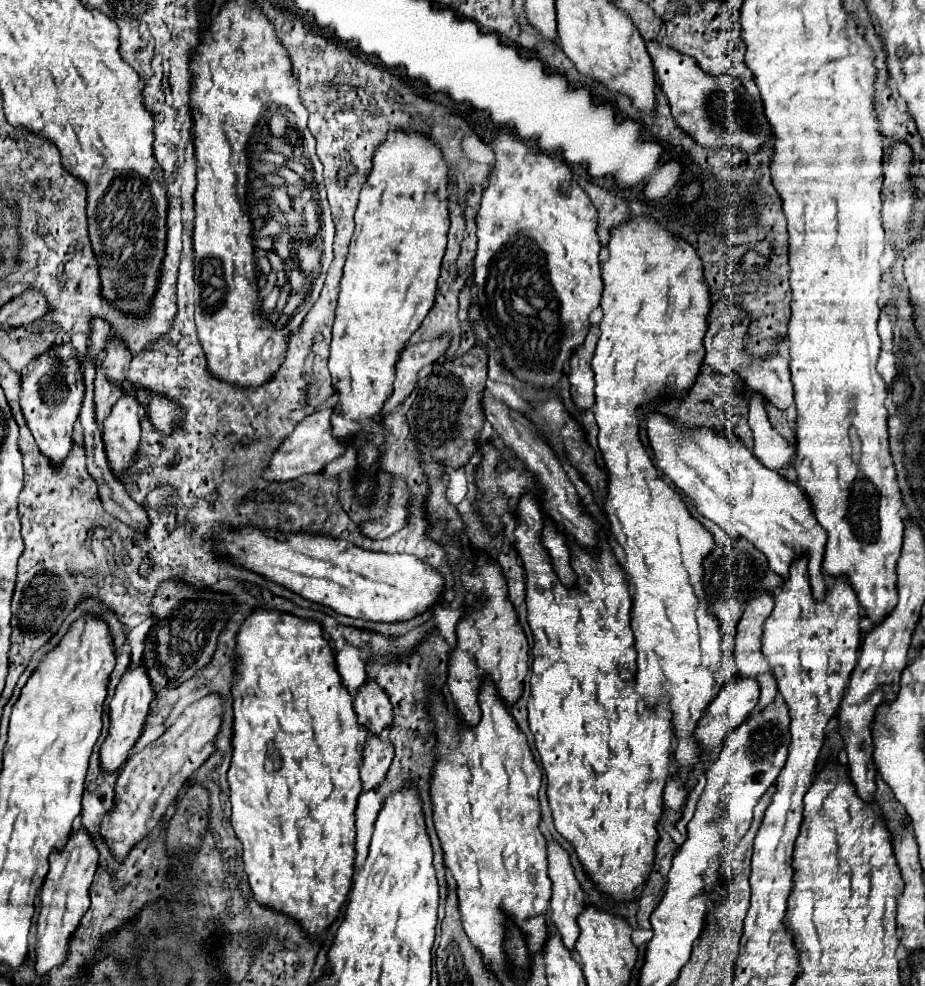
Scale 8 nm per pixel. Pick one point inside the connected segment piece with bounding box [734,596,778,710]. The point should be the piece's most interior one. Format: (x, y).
(751, 663)

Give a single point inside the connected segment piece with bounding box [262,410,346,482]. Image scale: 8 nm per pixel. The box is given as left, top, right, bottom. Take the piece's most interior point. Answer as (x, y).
(309, 447)

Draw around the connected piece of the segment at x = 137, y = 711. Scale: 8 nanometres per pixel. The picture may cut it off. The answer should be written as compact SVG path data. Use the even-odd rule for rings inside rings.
M138 662L126 670L126 674L122 676L122 680L116 688L116 694L110 702L110 728L108 728L108 736L106 736L104 744L100 746L100 770L102 772L116 772L126 764L132 746L136 744L136 740L142 734L152 698L154 696L152 696L152 690L148 688L148 676L144 676L144 672L140 672L140 662Z

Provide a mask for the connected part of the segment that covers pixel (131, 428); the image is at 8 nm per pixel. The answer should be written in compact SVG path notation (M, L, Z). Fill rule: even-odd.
M120 396L116 408L112 408L112 416L108 416L102 428L106 458L116 476L122 476L130 468L140 446L138 408L132 396Z

